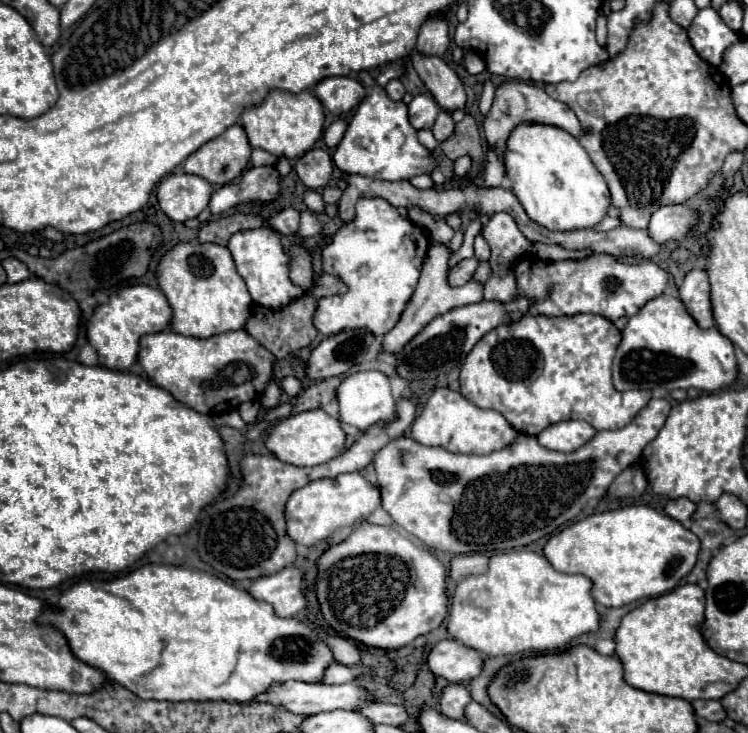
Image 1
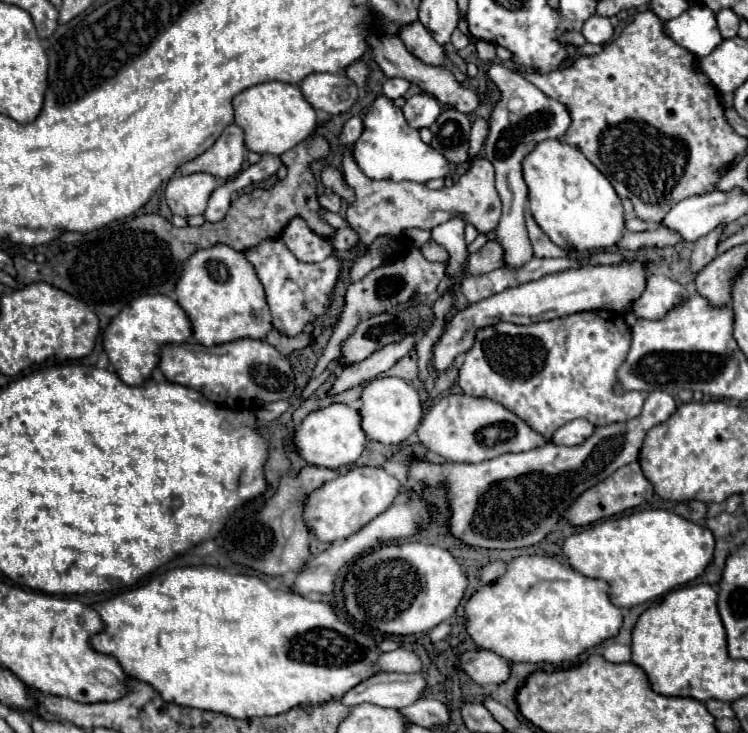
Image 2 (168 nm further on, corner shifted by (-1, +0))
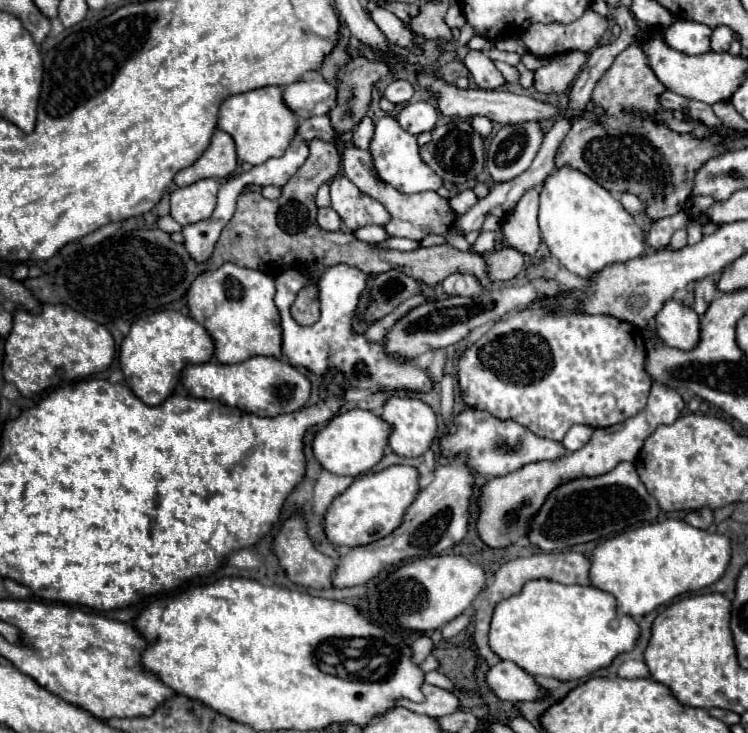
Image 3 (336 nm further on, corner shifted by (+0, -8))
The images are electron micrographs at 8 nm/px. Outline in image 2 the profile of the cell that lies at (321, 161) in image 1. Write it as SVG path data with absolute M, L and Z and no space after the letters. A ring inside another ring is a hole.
M328 167L322 171L322 183L324 183L324 187L330 187L336 195L340 195L348 205L356 199L354 189L344 181L344 175L334 167Z

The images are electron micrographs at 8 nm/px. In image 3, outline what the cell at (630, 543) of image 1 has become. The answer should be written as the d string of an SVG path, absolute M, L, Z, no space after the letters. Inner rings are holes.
M665 519L665 521L641 525L637 529L625 531L613 539L607 539L607 541L599 543L597 547L593 547L591 551L587 551L585 555L591 561L591 569L589 569L591 585L601 591L611 593L617 599L617 611L621 615L643 617L649 611L657 609L659 605L671 601L677 595L693 593L693 591L699 591L711 583L715 583L725 573L725 567L729 565L731 545L725 535L695 529L689 523L679 521L679 519Z

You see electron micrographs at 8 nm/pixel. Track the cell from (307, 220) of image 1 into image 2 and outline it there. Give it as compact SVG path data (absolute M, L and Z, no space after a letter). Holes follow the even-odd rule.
M338 229L336 235L332 237L332 247L338 251L348 251L360 243L360 237L354 229Z

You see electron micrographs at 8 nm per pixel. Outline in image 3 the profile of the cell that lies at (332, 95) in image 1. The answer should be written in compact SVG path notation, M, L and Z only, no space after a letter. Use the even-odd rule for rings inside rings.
M312 71L305 73L301 81L287 85L283 99L287 107L301 119L329 115L329 111L337 105L337 89L325 79L319 79L319 74Z

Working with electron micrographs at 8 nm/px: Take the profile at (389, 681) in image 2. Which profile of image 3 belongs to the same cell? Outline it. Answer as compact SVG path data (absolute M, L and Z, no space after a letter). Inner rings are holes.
M423 683L421 691L425 695L423 703L399 699L399 701L395 701L395 705L405 707L409 711L415 711L419 715L429 715L429 717L441 717L441 715L447 715L447 713L453 713L459 709L459 699L451 691L445 691L435 685L427 685L427 683Z

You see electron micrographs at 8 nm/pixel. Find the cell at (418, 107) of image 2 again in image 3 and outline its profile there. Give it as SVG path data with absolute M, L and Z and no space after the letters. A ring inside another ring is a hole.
M427 101L409 103L399 113L397 121L411 135L419 135L419 133L425 133L425 131L433 131L433 127L437 123L437 109L431 103L427 103Z

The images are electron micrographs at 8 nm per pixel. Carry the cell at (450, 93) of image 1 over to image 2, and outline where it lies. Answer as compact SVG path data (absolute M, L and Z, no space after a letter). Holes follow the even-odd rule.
M420 21L402 25L398 31L398 37L408 47L408 51L412 51L412 55L420 57L424 63L442 65L444 49L432 39L430 31Z

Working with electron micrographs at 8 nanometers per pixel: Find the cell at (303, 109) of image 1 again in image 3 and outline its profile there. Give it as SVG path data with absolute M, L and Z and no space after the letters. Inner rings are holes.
M261 87L233 95L221 103L219 129L229 133L237 145L237 157L251 165L261 165L269 157L279 157L297 137L297 115L283 103L281 87Z

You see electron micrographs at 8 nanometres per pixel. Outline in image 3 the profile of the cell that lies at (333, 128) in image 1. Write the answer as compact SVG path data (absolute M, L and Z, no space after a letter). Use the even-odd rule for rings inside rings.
M363 117L361 123L353 129L353 145L359 149L367 149L371 137L373 137L373 121L369 117Z

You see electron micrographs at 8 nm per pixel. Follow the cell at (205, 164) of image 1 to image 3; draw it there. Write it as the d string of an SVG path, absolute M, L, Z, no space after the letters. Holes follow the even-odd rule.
M215 131L211 139L211 147L187 169L175 175L177 187L187 187L199 179L227 179L237 169L237 153L235 141L225 131Z

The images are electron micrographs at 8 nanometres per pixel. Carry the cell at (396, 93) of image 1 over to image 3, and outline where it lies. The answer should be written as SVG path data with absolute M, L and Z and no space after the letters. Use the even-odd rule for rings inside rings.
M393 81L391 85L387 85L383 97L389 99L391 103L407 103L413 95L413 85L409 81Z

